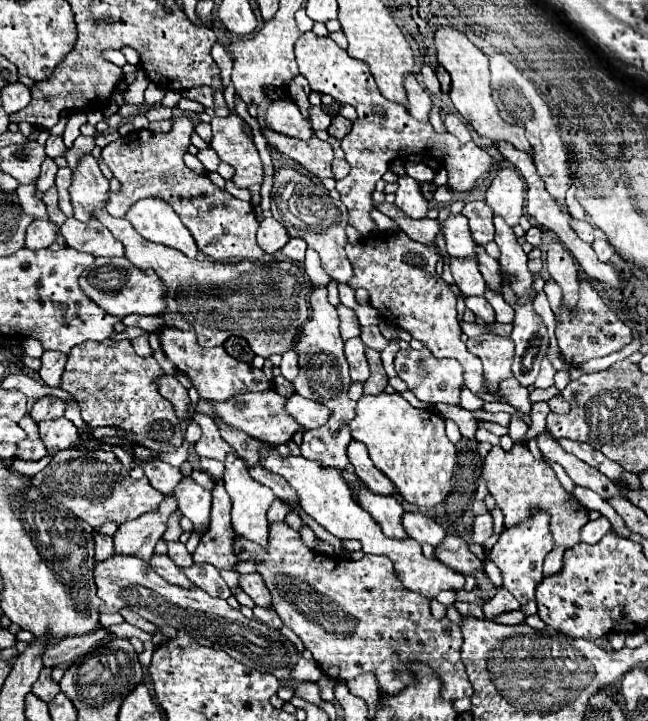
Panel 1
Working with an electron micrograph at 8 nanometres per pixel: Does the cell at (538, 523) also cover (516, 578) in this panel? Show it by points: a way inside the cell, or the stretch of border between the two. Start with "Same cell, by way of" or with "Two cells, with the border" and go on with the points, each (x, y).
Same cell, by way of (524, 565)

